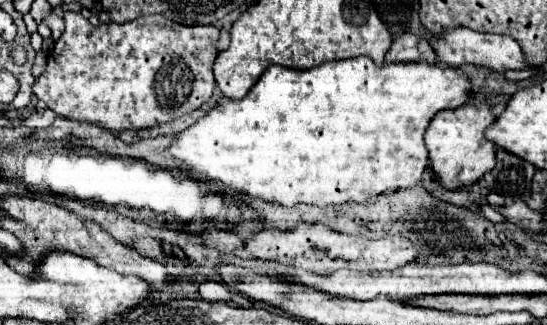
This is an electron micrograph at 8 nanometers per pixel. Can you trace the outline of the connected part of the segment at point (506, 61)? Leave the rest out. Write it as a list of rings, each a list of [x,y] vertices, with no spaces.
[[[458,28],[458,30],[450,30],[444,36],[436,38],[430,36],[428,38],[432,42],[432,46],[438,50],[438,60],[448,64],[448,66],[462,66],[462,64],[476,64],[476,66],[486,66],[490,70],[496,72],[506,72],[506,70],[526,70],[530,68],[522,48],[518,46],[518,42],[512,36],[496,36],[496,34],[482,34],[482,32],[474,32],[468,28]]]

